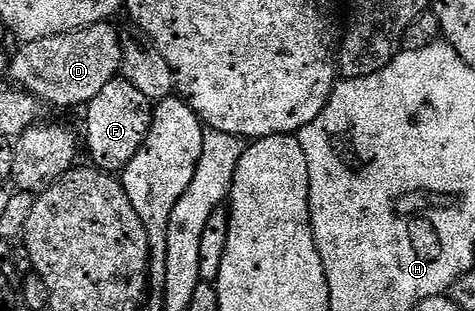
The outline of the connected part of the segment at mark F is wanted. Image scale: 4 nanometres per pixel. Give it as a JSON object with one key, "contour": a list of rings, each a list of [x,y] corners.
{"contour":[[[118,78],[107,82],[99,94],[95,94],[93,101],[84,109],[85,112],[85,136],[83,132],[83,144],[89,147],[89,156],[94,165],[103,172],[120,174],[126,166],[139,154],[139,146],[149,133],[149,127],[153,121],[154,101],[148,100],[140,90],[135,90],[131,82],[124,78]]]}

